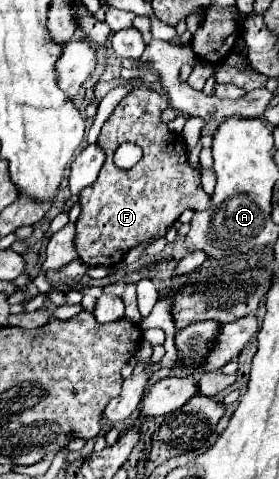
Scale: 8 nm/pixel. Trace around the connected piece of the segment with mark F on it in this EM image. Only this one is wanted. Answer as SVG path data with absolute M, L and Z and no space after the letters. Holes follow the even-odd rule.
M140 86L124 96L104 122L98 146L106 154L106 162L98 180L80 192L82 214L76 222L74 246L84 264L116 266L136 244L148 238L162 238L186 208L206 210L212 206L210 196L200 186L200 174L188 164L184 138L178 138L160 120L166 108L166 96L148 86ZM124 142L134 142L144 150L142 160L130 170L118 168L112 160L116 148Z

